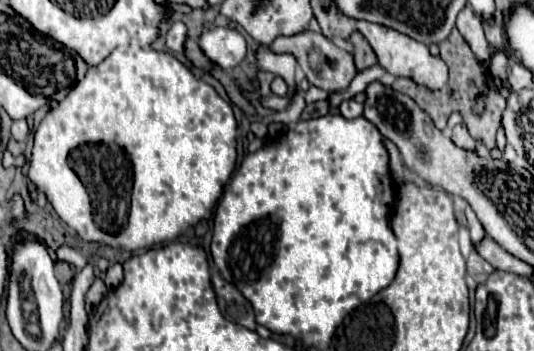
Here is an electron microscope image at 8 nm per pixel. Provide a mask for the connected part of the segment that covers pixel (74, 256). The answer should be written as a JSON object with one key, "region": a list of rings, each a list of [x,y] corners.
{"region":[[[70,246],[59,247],[56,254],[58,260],[71,264],[77,272],[81,271],[87,264],[87,258]]]}

